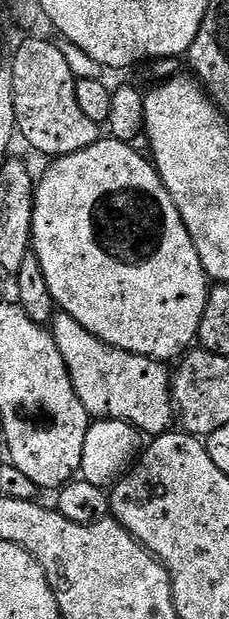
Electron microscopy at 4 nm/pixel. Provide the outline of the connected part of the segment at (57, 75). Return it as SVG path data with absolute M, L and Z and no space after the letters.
M22 40L18 48L16 67L16 118L18 132L39 152L49 158L70 156L74 152L92 146L100 138L99 125L84 118L80 102L76 102L76 79L69 69L61 47L50 40Z

